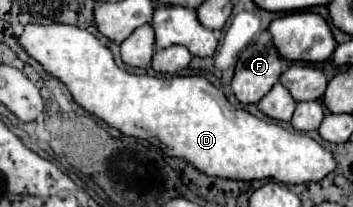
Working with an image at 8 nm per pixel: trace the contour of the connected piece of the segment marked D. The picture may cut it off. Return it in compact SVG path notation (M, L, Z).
M25 25L23 33L17 37L17 41L23 45L23 49L35 57L45 71L61 79L73 99L105 121L107 125L119 129L123 135L145 139L151 143L151 139L159 141L159 147L171 155L181 157L189 161L193 167L197 167L201 173L213 175L213 177L227 177L227 179L275 179L285 185L295 183L309 183L309 181L321 181L325 175L337 169L337 159L331 151L323 149L315 139L311 139L305 133L291 133L283 129L275 121L265 121L249 111L235 109L227 97L209 83L203 75L191 75L191 77L155 77L155 75L137 75L127 73L115 63L115 57L107 45L103 45L97 37L93 37L87 29L79 29L75 25Z

